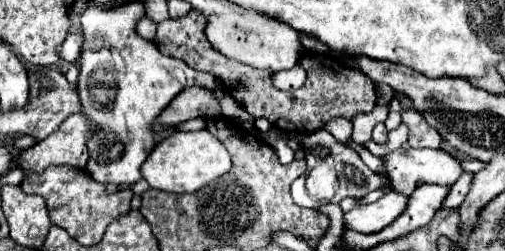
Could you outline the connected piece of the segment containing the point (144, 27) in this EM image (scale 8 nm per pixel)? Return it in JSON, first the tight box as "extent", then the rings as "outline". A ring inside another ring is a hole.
{"extent":[136,17,158,39],"outline":[[[144,17],[144,19],[138,23],[136,31],[138,31],[140,37],[144,37],[144,39],[152,39],[152,37],[156,35],[156,27],[158,27],[158,25],[156,25],[150,17]]]}

